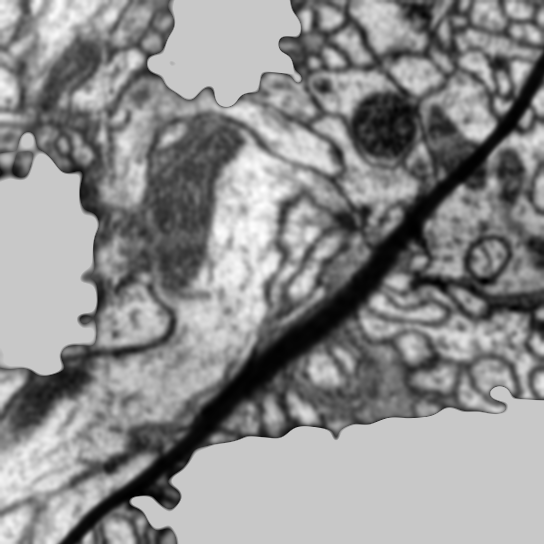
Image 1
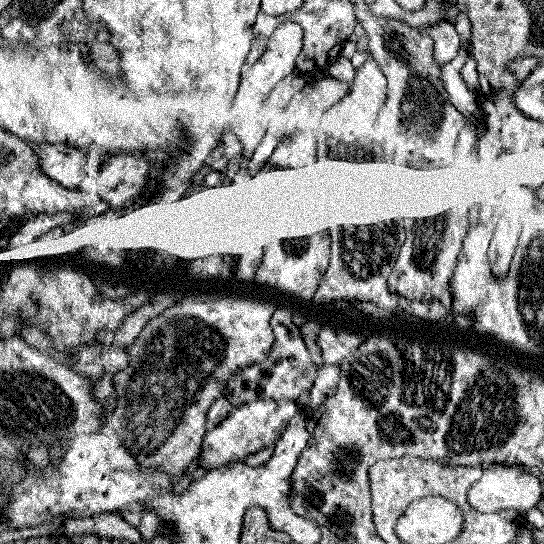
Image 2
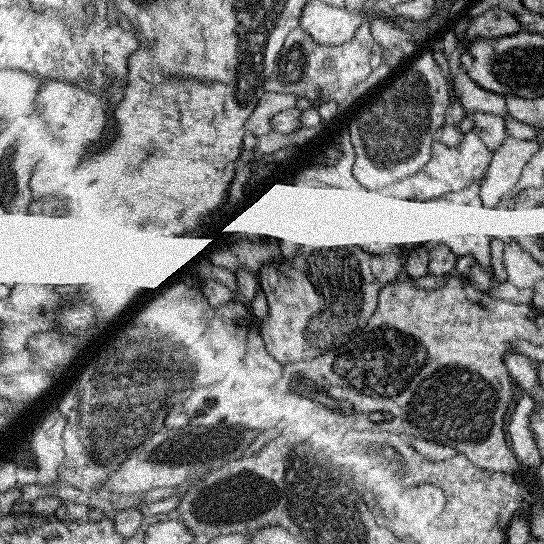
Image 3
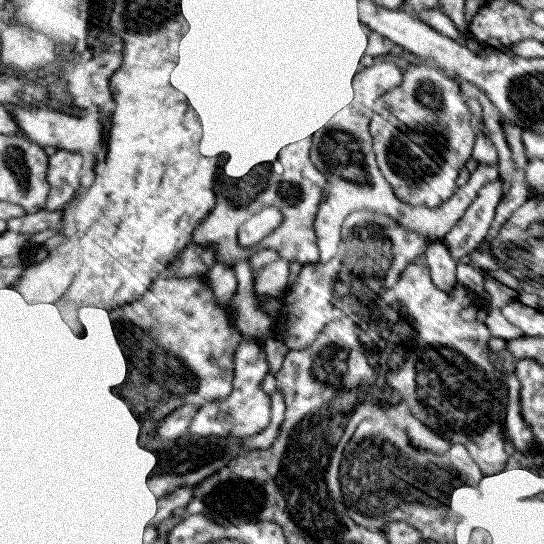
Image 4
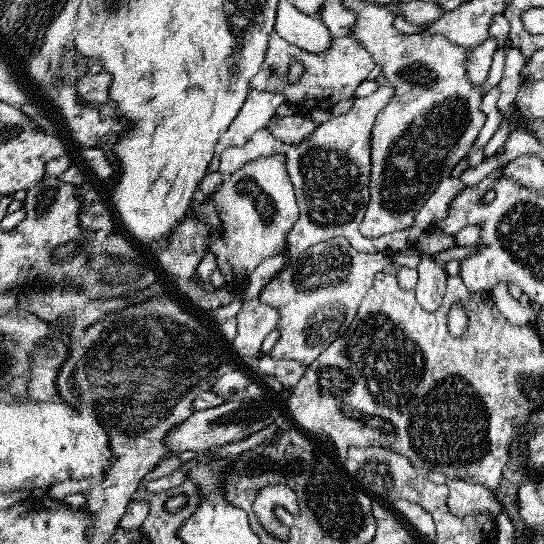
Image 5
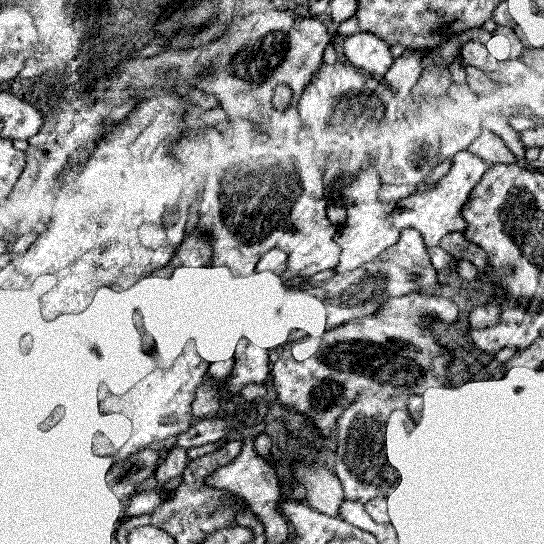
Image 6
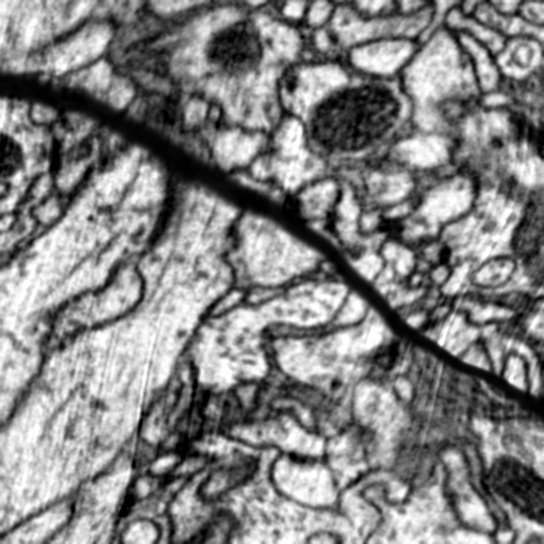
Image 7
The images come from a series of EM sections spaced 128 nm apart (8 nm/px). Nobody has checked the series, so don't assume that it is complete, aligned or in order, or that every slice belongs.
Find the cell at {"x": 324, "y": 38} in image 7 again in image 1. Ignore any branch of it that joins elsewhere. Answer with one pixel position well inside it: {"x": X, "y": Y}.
{"x": 332, "y": 58}

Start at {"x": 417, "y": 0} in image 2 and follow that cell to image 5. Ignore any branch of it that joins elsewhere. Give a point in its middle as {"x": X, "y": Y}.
{"x": 421, "y": 13}

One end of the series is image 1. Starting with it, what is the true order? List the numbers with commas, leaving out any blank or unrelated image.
1, 7, 6, 4, 3, 5, 2

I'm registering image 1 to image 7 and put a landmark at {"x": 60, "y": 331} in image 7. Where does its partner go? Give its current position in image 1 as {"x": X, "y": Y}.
{"x": 73, "y": 359}

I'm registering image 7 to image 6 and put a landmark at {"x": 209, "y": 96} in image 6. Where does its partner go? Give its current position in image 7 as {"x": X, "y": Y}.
{"x": 189, "y": 96}

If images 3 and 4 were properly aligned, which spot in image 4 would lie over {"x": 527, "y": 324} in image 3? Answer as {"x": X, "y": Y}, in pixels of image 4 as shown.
{"x": 523, "y": 317}

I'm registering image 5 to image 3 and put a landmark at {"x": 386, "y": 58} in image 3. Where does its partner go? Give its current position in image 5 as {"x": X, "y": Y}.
{"x": 387, "y": 76}

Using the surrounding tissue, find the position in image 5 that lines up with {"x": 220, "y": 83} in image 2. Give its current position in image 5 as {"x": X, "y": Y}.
{"x": 227, "y": 90}

